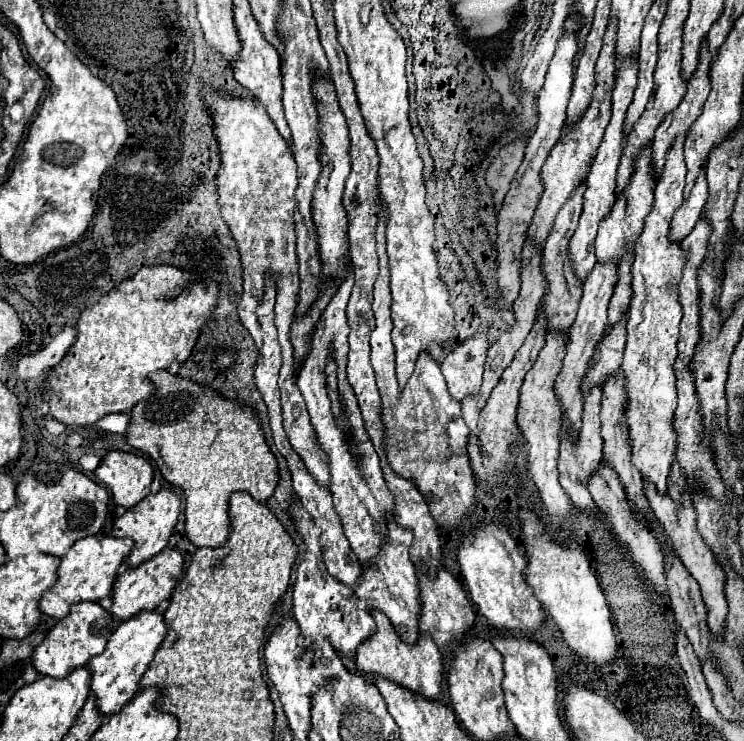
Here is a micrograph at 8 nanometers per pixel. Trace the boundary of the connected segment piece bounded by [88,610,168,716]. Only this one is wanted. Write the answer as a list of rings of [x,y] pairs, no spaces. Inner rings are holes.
[[[144,610],[124,620],[116,632],[110,636],[106,650],[100,656],[94,656],[88,662],[88,670],[92,674],[92,692],[98,698],[98,708],[102,714],[110,716],[120,712],[140,690],[140,680],[148,670],[156,650],[162,644],[162,638],[168,634],[168,624],[164,624],[164,614],[158,610]]]

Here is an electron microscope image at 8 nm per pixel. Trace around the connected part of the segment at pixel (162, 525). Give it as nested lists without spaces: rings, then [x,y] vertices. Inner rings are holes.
[[[162,488],[156,494],[146,496],[140,504],[128,508],[126,514],[122,514],[120,518],[116,518],[112,536],[116,536],[116,538],[128,536],[128,538],[132,538],[136,542],[136,548],[132,548],[130,556],[126,558],[126,562],[132,568],[140,566],[144,560],[150,560],[152,556],[156,556],[168,544],[168,540],[170,540],[170,536],[174,532],[174,526],[178,522],[178,516],[180,516],[180,506],[182,506],[182,500],[176,494],[176,490],[174,488]]]

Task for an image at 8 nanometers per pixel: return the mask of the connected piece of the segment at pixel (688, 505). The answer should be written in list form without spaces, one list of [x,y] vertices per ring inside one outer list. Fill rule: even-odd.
[[[644,482],[644,494],[650,502],[654,516],[664,526],[664,530],[666,530],[672,546],[674,546],[674,552],[678,554],[678,558],[682,560],[686,570],[692,574],[692,578],[700,584],[702,598],[704,598],[706,608],[708,608],[708,626],[722,640],[724,638],[724,622],[726,622],[726,616],[728,616],[728,602],[726,602],[726,596],[724,596],[724,570],[718,568],[712,550],[704,544],[702,536],[696,530],[696,522],[694,522],[696,510],[694,510],[692,502],[688,500],[688,496],[684,496],[682,504],[676,504],[670,496],[656,492],[656,488],[652,488],[652,484],[646,484],[646,482]]]

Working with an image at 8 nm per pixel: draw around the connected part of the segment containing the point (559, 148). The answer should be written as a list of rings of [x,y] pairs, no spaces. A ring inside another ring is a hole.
[[[610,20],[608,30],[604,34],[604,46],[600,50],[600,58],[596,62],[596,92],[594,92],[592,104],[584,112],[580,122],[564,136],[564,140],[560,138],[560,142],[552,148],[546,164],[542,166],[544,192],[540,196],[534,218],[532,218],[532,222],[528,226],[528,232],[526,232],[526,240],[530,240],[532,244],[538,244],[538,246],[544,244],[544,240],[548,238],[548,232],[552,230],[552,224],[554,224],[560,208],[574,194],[574,190],[582,184],[582,180],[586,178],[586,174],[590,170],[592,160],[596,158],[600,140],[604,136],[604,130],[606,130],[610,114],[612,114],[612,88],[614,88],[614,70],[616,70],[616,66],[614,66],[614,38],[616,38],[616,22]]]

